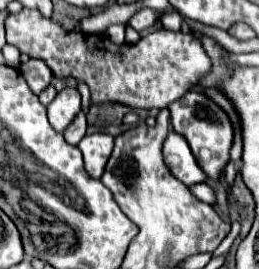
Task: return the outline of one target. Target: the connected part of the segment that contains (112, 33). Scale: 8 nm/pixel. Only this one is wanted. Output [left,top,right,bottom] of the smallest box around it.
[106,24,125,45]

